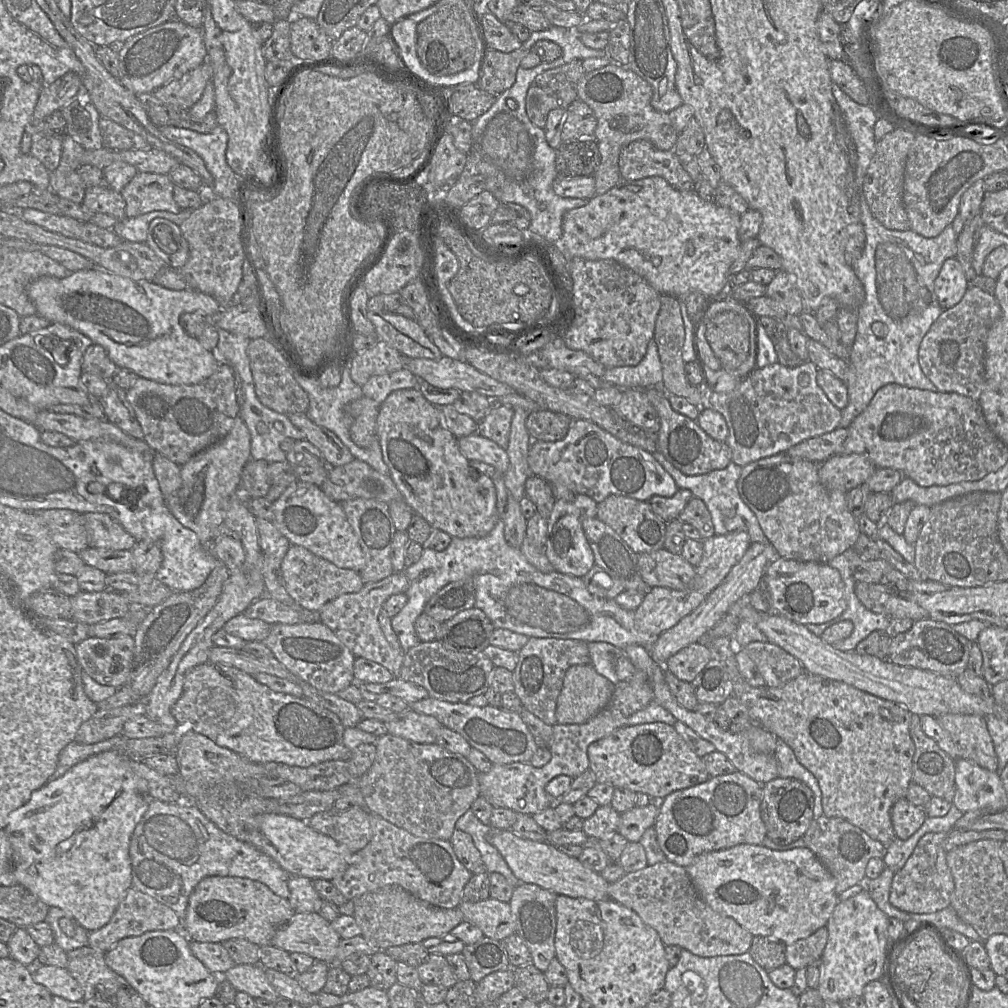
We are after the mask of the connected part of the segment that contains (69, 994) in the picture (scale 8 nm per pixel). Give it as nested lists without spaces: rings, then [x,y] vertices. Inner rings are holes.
[[[36,965],[32,967],[32,976],[36,983],[46,987],[53,996],[72,1002],[83,1000],[83,990],[67,968]]]

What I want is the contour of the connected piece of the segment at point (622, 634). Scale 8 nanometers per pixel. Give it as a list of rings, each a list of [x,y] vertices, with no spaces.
[[[499,519],[492,531],[484,537],[452,537],[449,546],[443,551],[423,548],[420,559],[404,569],[409,580],[405,591],[408,601],[401,611],[391,618],[392,628],[397,635],[401,648],[407,652],[420,643],[414,624],[424,612],[426,603],[445,585],[472,578],[476,589],[476,608],[481,609],[491,620],[495,628],[508,629],[527,637],[554,638],[564,640],[581,640],[589,642],[606,642],[624,650],[631,644],[649,648],[658,637],[651,637],[639,632],[634,624],[634,611],[620,607],[614,599],[603,599],[592,595],[582,577],[558,573],[543,573],[530,564],[520,548],[508,544],[504,537],[504,523]]]

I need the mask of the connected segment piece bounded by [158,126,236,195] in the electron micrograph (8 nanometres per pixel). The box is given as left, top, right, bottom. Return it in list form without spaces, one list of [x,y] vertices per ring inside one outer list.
[[[165,126],[158,129],[165,138],[193,150],[203,159],[206,168],[215,180],[215,194],[222,195],[228,177],[236,176],[226,160],[228,146],[226,131],[220,126],[208,134],[175,126]]]

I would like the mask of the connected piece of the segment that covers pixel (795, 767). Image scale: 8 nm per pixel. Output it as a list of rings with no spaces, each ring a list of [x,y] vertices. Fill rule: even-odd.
[[[777,740],[775,756],[778,762],[778,777],[795,778],[804,782],[814,795],[814,819],[822,816],[822,793],[815,776],[800,764],[793,750],[782,740]]]

